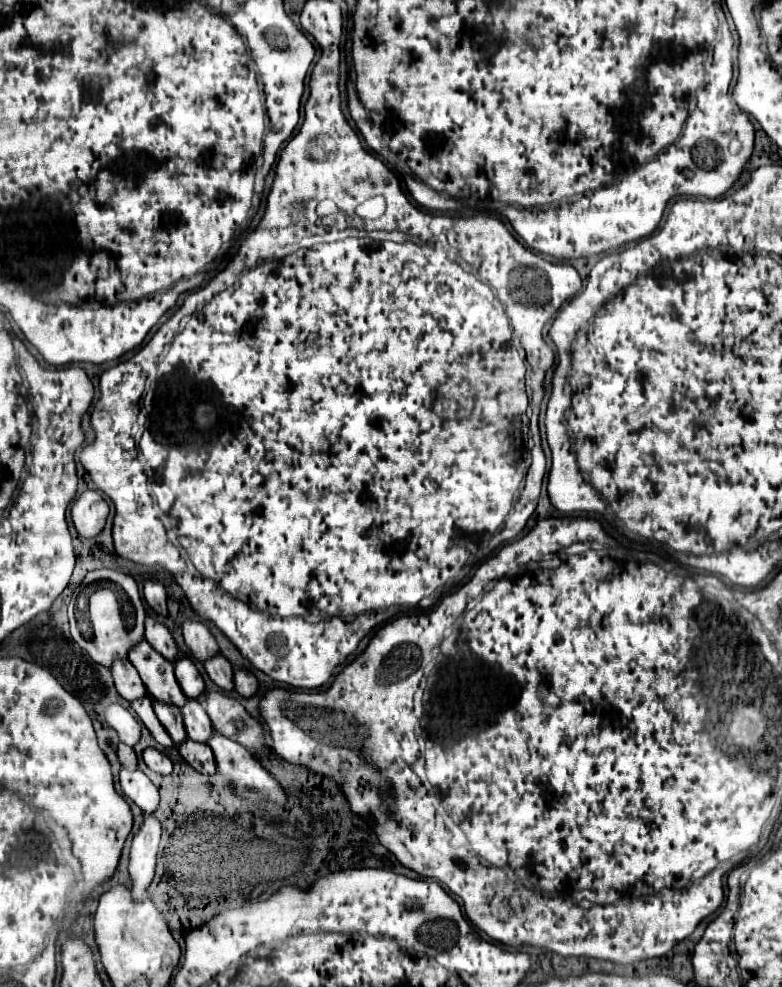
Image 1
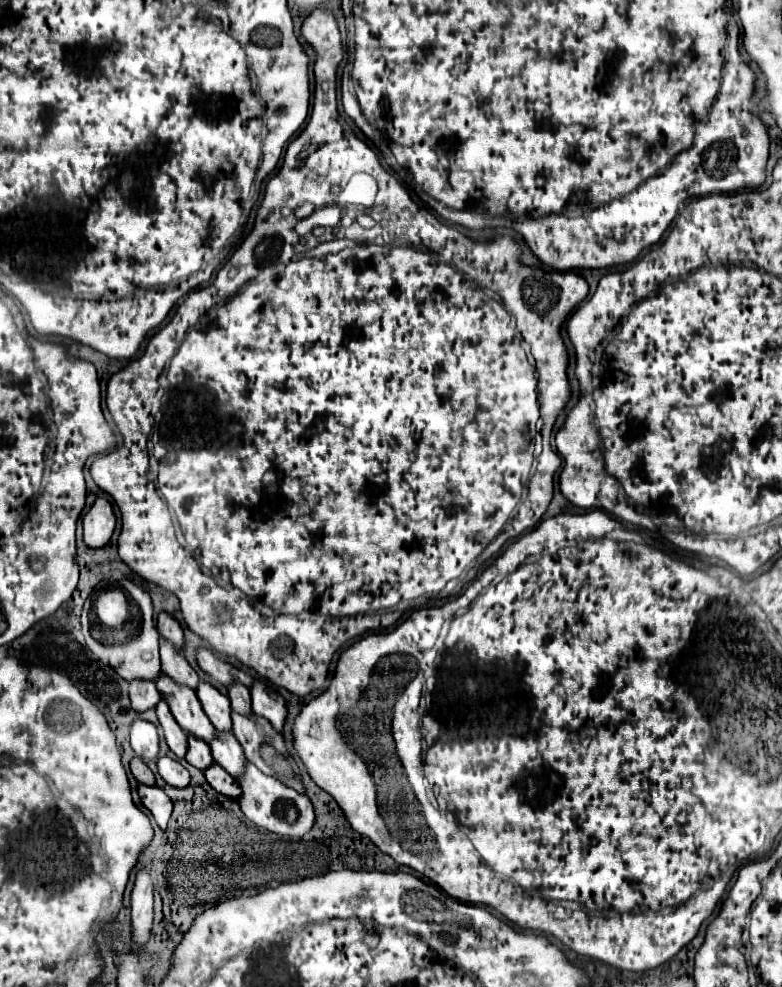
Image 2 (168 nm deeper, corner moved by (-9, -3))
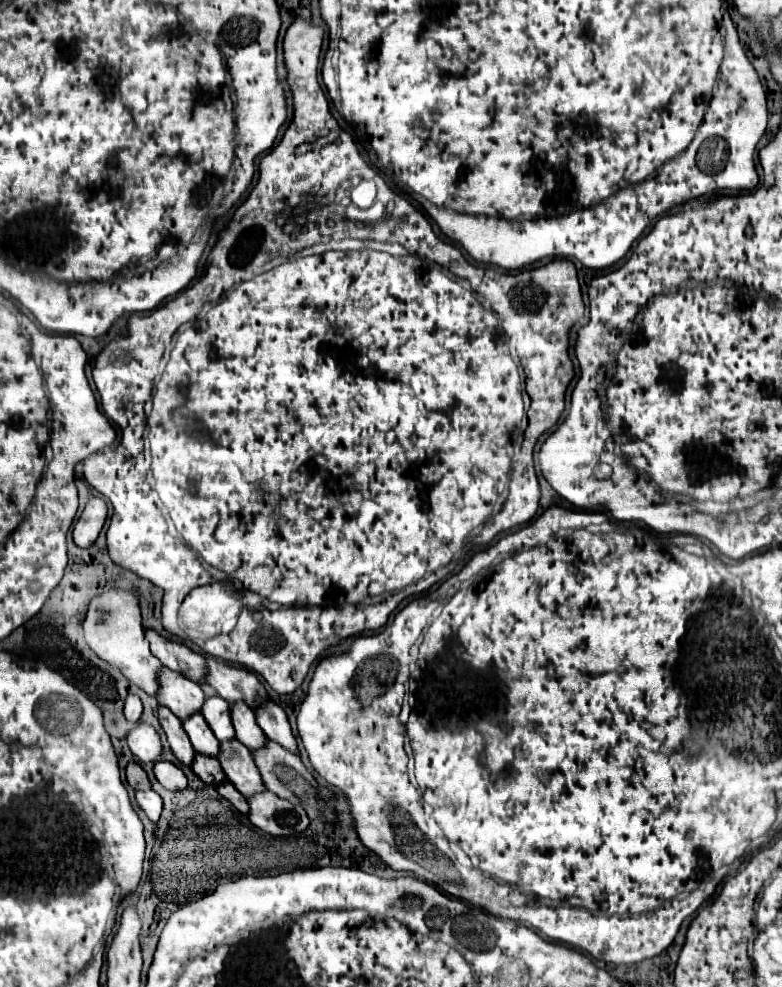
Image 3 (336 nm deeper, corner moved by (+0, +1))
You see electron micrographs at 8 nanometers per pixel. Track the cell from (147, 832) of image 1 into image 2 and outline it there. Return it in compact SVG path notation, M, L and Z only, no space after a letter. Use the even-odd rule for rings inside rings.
M149 868L137 872L135 888L131 892L131 934L137 946L145 946L153 924L153 884Z

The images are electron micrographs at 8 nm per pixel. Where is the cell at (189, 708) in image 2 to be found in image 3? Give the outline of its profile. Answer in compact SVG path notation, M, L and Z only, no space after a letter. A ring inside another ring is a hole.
M200 712L184 718L182 728L186 730L196 752L206 754L206 756L214 756L214 758L218 756L220 742L214 738L214 734L210 734L210 728L206 726L206 720L200 716Z

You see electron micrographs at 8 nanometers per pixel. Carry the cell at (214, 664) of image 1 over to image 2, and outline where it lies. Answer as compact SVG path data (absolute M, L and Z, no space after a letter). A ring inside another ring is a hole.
M231 684L227 688L227 696L231 700L231 706L235 712L243 714L243 716L251 716L253 710L251 710L251 696L249 696L249 690L243 688L241 684Z

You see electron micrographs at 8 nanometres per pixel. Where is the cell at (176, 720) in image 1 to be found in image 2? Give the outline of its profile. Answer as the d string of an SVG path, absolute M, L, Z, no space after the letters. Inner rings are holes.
M189 738L189 752L185 756L185 760L195 766L197 770L205 772L207 766L211 768L213 764L213 756L211 756L211 750L209 750L209 744L207 742L199 742L199 738Z

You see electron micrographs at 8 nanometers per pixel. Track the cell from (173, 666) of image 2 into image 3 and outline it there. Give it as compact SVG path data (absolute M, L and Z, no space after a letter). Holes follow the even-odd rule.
M162 666L158 672L158 686L158 704L168 706L178 718L186 718L198 712L206 698L196 682L192 682L184 674L168 670L166 666Z

